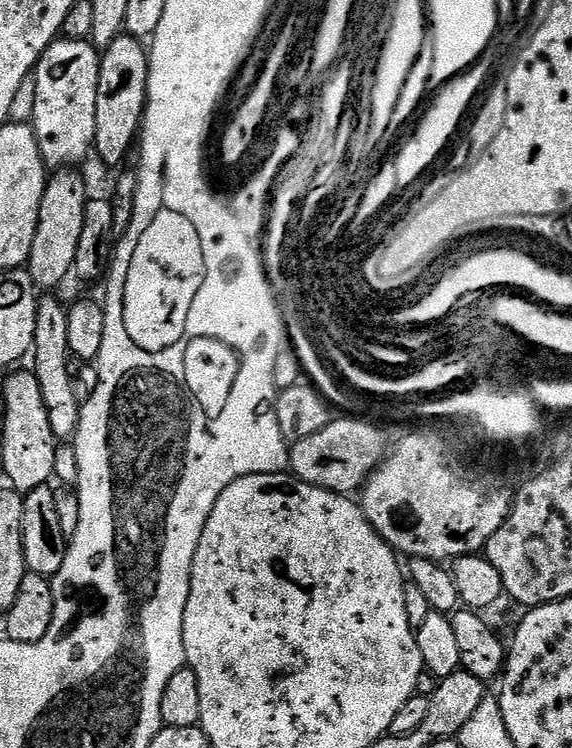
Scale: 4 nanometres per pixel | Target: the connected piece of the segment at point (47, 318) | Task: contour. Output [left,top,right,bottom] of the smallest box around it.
[32,294,81,441]

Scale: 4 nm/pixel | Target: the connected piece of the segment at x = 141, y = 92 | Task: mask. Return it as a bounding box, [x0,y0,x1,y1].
[95,34,148,169]

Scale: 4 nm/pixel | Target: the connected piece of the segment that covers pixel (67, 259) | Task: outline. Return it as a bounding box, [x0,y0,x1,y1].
[26,170,90,290]

